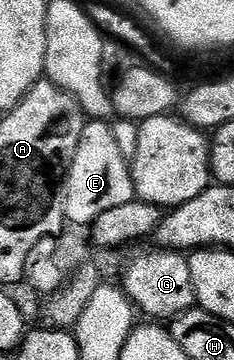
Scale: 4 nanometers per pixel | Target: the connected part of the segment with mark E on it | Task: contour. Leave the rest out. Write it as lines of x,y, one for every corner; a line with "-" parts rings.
88,120
84,124
81,143
77,143
77,155
73,155
73,163
61,190
63,215
70,224
71,221
75,224
72,226
91,227
99,216
113,207
136,200
128,154
123,154
111,127
105,121

